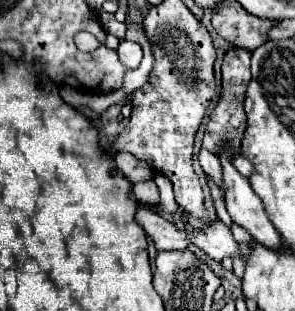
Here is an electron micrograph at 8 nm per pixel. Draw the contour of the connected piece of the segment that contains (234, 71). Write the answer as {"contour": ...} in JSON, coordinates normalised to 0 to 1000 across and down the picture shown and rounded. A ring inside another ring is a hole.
{"contour":[[[780,154],[759,180],[759,199],[753,199],[746,328],[725,347],[725,360],[712,367],[712,392],[698,405],[698,431],[692,431],[692,450],[685,450],[685,476],[712,482],[725,495],[746,495],[753,482],[780,482],[780,521],[834,572],[847,572],[854,553],[861,553],[861,534],[841,521],[841,508],[834,508],[834,495],[820,489],[820,469],[814,469],[820,431],[827,431],[827,412],[834,412],[834,367],[827,367],[820,334],[827,334],[827,302],[834,302],[847,257],[854,257],[854,244],[847,244],[847,167]]]}

